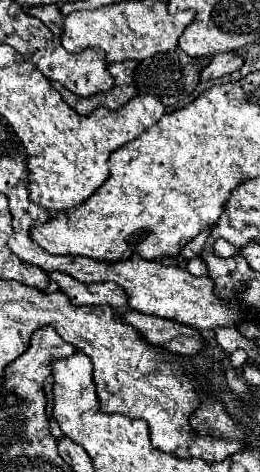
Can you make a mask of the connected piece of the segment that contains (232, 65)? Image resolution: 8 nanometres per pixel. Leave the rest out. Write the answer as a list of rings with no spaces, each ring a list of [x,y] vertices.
[[[216,53],[200,73],[200,79],[208,81],[208,79],[218,79],[222,75],[234,73],[242,63],[244,63],[244,57],[238,53]]]

